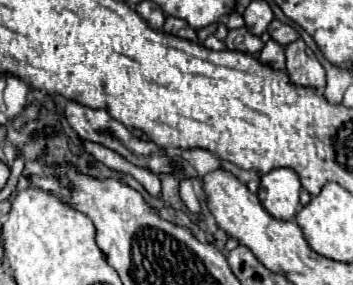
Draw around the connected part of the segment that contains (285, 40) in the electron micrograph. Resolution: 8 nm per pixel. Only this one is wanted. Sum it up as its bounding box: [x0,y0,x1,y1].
[268,19,300,45]

